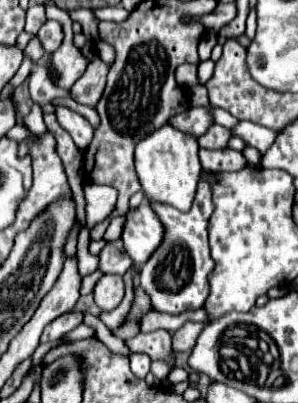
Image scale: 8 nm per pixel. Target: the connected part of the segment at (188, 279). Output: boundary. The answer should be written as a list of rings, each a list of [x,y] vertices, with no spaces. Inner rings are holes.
[[[211,172],[201,174],[197,194],[189,212],[179,212],[173,206],[151,202],[151,208],[159,216],[165,234],[163,234],[163,242],[151,254],[151,258],[145,262],[141,270],[141,288],[151,298],[151,306],[157,312],[181,314],[185,310],[199,310],[203,308],[209,296],[209,274],[215,268],[215,260],[209,254],[209,242],[207,242],[209,218],[215,210],[211,198],[213,194],[211,180],[213,180]]]

